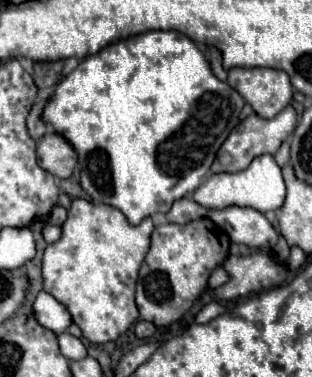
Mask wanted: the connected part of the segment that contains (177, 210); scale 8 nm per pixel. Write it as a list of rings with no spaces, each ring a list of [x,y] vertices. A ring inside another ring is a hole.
[[[184,196],[180,200],[176,200],[170,208],[170,212],[166,214],[166,220],[168,222],[174,222],[174,224],[188,224],[192,220],[198,220],[198,218],[204,218],[208,214],[206,208],[202,208],[200,204],[196,204],[190,196]]]

